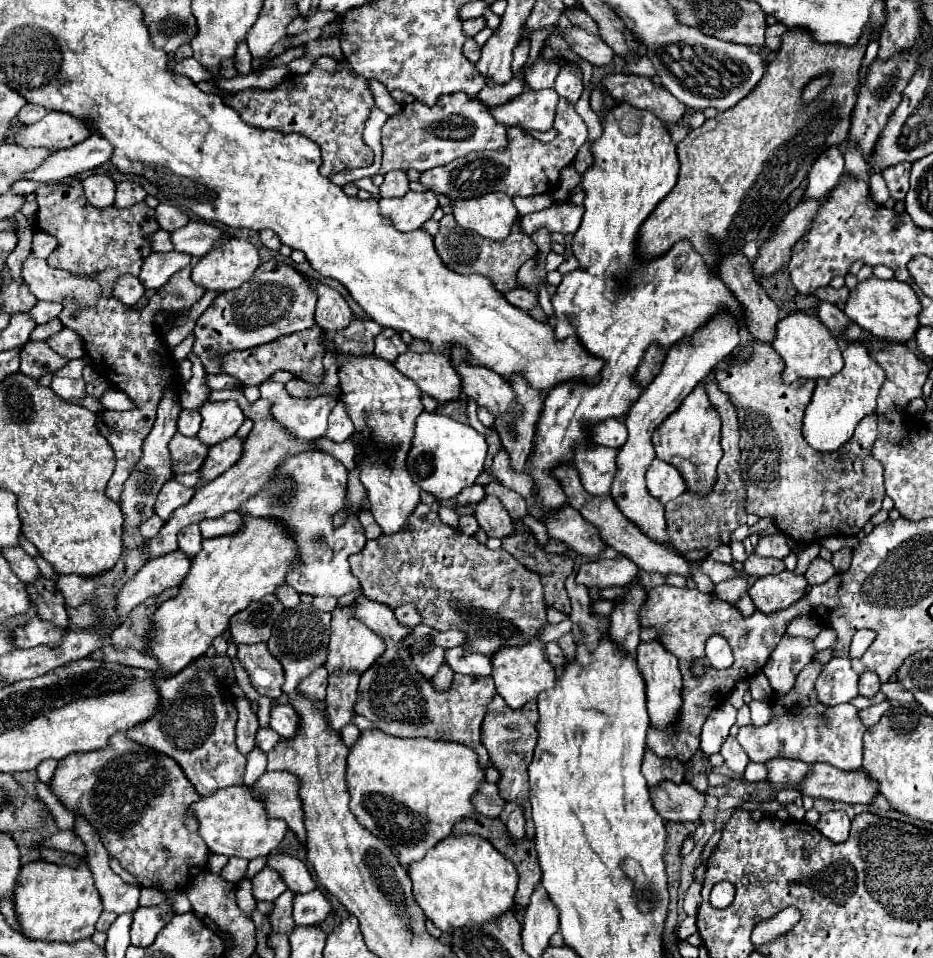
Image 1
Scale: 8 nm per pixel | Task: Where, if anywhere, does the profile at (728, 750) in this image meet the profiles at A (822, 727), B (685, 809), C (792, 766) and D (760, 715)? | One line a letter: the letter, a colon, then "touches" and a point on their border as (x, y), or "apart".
A: touches (743, 749)
B: apart
C: apart
D: apart

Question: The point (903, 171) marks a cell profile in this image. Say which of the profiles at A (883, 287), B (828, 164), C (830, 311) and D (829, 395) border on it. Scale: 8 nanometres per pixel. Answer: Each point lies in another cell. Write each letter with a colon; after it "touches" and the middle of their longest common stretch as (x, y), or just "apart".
A: apart
B: apart
C: apart
D: apart

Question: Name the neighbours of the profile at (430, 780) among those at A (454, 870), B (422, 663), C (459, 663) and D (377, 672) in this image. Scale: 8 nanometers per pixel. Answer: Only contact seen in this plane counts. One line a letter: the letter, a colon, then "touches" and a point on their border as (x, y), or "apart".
A: touches (430, 849)
B: apart
C: apart
D: touches (437, 739)

